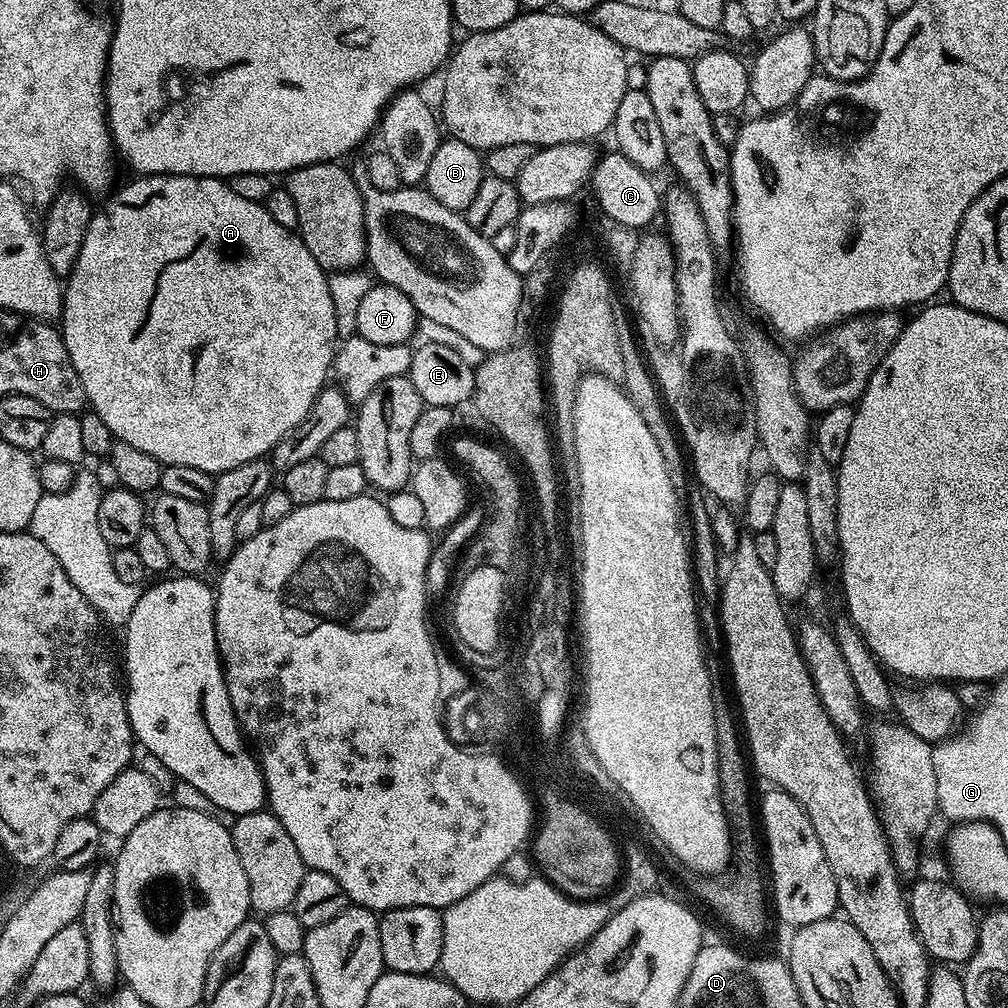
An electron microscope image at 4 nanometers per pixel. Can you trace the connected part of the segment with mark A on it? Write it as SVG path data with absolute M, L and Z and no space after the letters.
M140 176L132 179L136 180L130 181L125 188L118 189L119 187L117 187L107 197L109 200L105 202L104 209L93 215L89 228L86 230L85 241L82 242L81 253L78 254L72 272L66 277L66 287L63 289L62 321L64 320L64 324L62 323L62 335L64 345L70 354L70 362L74 362L74 370L78 370L78 378L82 378L82 386L86 390L86 398L88 399L88 408L96 412L98 418L102 418L102 422L106 422L106 426L110 426L116 440L126 442L130 446L138 446L138 450L150 454L159 460L161 465L194 466L194 470L219 474L226 470L234 470L234 466L242 466L251 460L267 457L287 432L294 430L294 426L298 426L307 418L314 398L318 398L318 394L326 387L327 380L324 379L327 376L329 379L330 369L334 364L334 349L338 344L334 298L330 298L330 286L328 285L329 273L325 272L322 266L318 266L318 262L314 262L314 254L310 254L310 250L306 250L300 235L286 226L278 226L278 222L274 222L274 218L270 218L264 204L249 202L247 198L241 198L238 194L234 194L231 183L225 182L223 179L215 176Z

